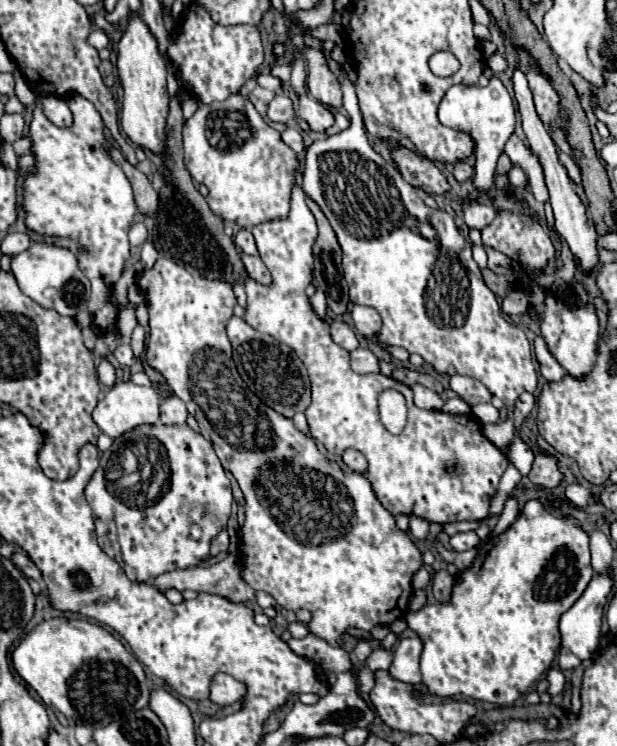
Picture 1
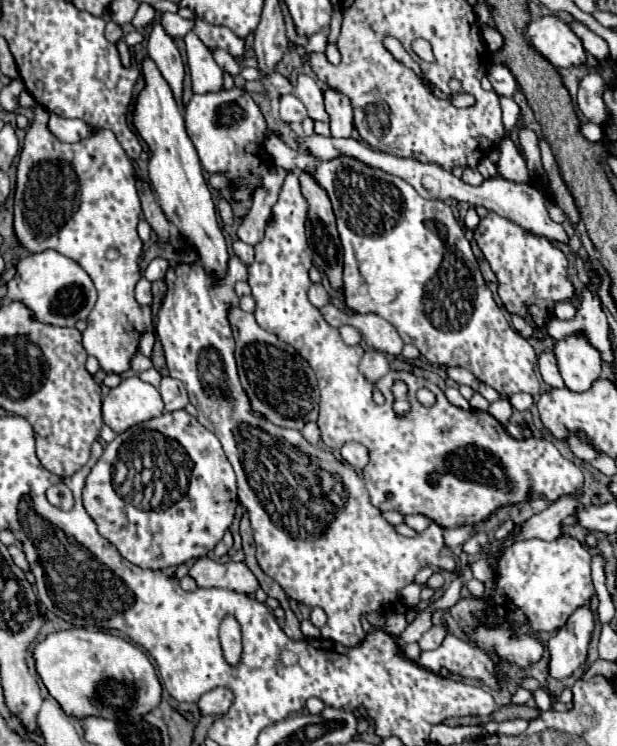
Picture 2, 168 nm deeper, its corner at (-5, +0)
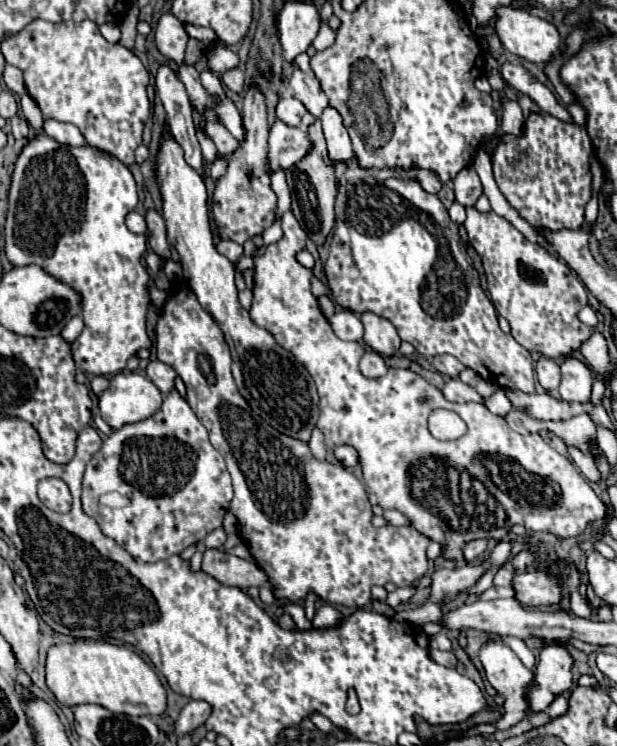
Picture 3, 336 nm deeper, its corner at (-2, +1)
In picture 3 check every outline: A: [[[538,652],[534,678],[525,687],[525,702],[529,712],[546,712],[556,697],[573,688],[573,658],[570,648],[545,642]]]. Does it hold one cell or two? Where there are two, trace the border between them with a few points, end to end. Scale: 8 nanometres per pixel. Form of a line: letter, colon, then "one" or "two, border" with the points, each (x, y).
A: one

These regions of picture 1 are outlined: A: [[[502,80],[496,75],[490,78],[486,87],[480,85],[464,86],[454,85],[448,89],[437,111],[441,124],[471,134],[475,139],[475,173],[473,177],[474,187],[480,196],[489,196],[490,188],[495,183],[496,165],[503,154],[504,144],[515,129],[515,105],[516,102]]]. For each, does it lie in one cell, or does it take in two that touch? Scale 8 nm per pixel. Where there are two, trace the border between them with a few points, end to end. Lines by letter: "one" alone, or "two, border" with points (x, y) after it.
A: one

